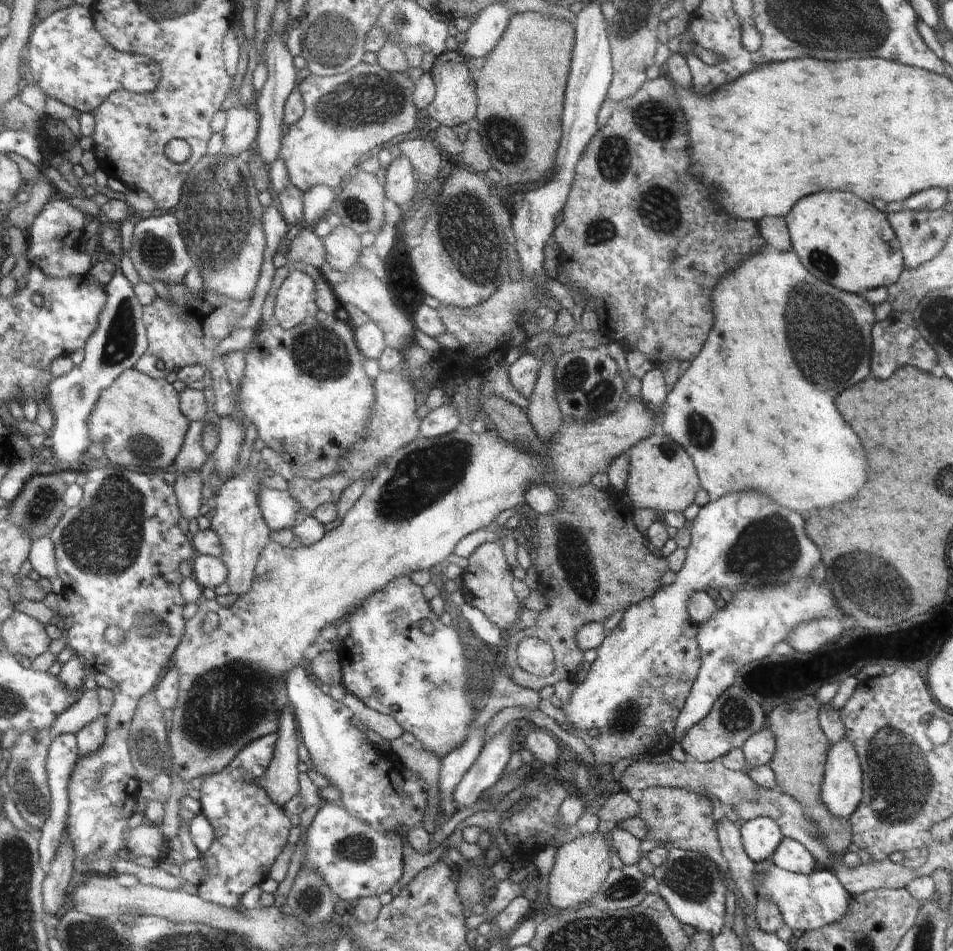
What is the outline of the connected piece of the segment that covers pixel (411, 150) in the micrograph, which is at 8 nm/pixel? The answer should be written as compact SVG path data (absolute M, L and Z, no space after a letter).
M404 139L397 144L403 156L413 164L422 186L437 178L442 166L442 152L435 142L425 139Z

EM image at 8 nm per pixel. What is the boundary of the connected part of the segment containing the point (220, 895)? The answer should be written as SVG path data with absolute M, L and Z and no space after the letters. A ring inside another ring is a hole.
M277 733L266 734L266 737L250 742L226 770L204 776L200 802L216 832L216 842L203 855L210 866L210 880L199 886L199 895L205 900L236 908L248 888L268 879L274 860L286 844L292 826L290 820L283 808L278 808L268 798L266 788L254 782L268 772L277 741Z

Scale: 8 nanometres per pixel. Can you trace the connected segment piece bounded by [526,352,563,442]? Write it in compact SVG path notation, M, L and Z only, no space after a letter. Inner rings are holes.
M550 352L541 359L540 377L536 389L530 394L529 409L526 410L528 419L542 442L550 442L550 434L562 426L563 415L554 387L554 364L556 360L550 356Z

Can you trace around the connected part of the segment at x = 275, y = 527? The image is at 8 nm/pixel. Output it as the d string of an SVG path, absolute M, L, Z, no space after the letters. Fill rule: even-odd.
M264 487L261 490L260 510L265 518L266 525L271 532L278 532L284 528L293 528L299 520L301 511L298 502L287 491L270 490Z

